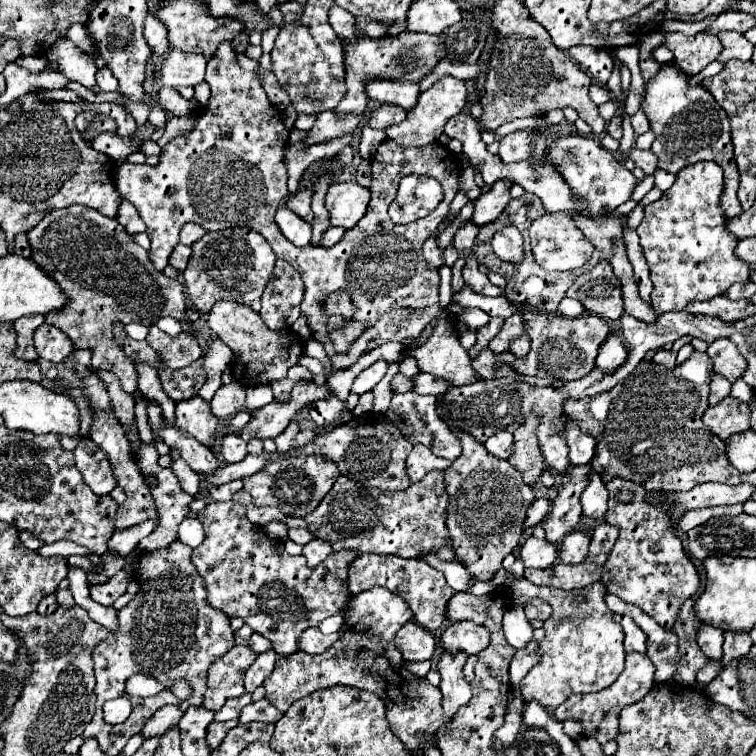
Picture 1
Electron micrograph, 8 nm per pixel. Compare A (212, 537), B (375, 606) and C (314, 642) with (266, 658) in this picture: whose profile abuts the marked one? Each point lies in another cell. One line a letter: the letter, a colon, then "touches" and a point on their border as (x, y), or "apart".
A: touches (274, 651)
B: touches (271, 671)
C: apart

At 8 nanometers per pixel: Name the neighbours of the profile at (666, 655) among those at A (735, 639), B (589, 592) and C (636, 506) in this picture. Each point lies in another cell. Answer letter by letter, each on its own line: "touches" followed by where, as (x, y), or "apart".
A: apart
B: touches (607, 605)
C: touches (641, 610)

